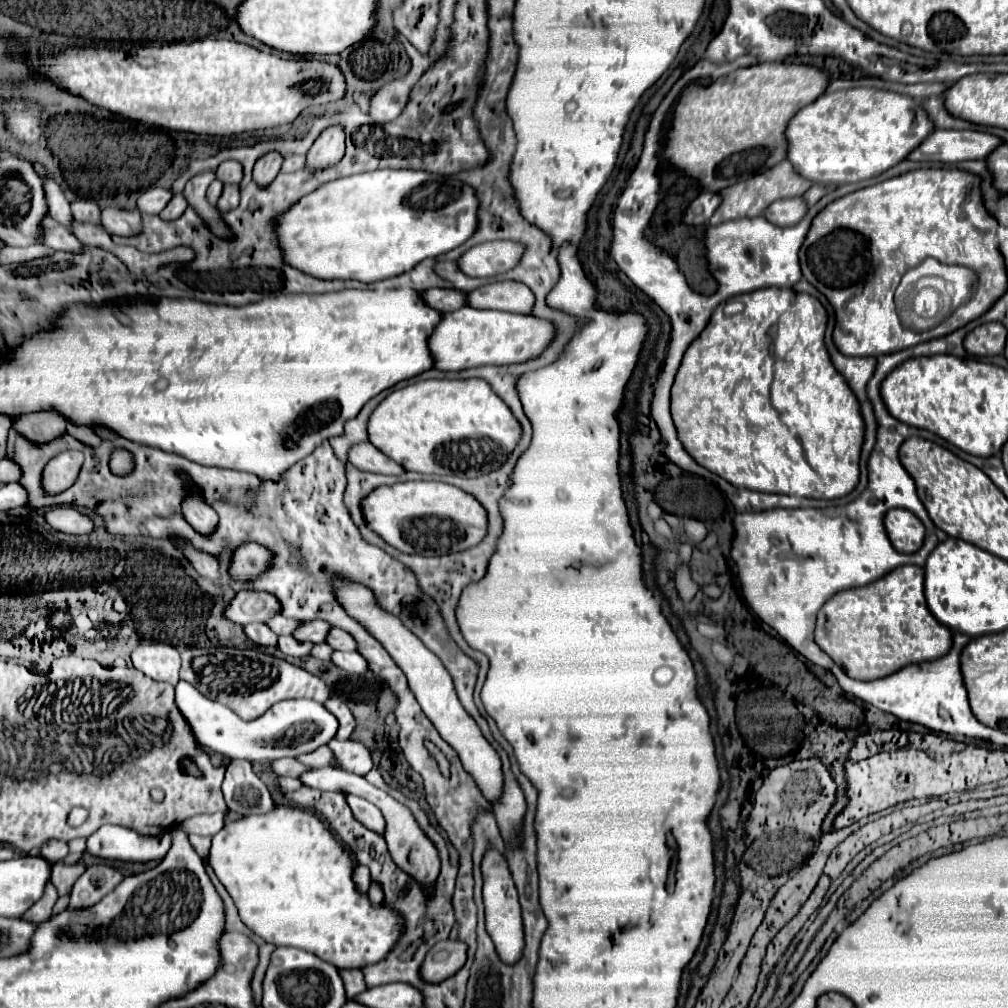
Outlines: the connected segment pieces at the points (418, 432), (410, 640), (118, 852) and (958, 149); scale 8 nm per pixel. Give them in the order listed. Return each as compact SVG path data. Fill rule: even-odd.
M427 379L395 389L369 419L369 441L407 471L481 477L495 471L521 441L521 423L481 379Z
M335 579L333 587L337 591L339 603L349 611L349 615L353 615L353 619L357 619L361 625L365 625L383 643L387 653L401 667L401 671L407 675L409 687L415 693L423 713L435 725L439 735L457 751L457 755L459 755L459 759L463 763L463 769L475 779L475 783L481 789L483 797L489 803L499 803L501 793L503 793L501 757L491 747L491 743L483 737L483 733L481 733L479 725L475 723L475 719L461 707L461 701L457 699L457 693L455 693L455 687L453 687L453 679L447 673L447 669L443 667L441 659L437 655L433 655L419 641L419 637L415 637L407 627L403 627L403 623L395 615L389 615L387 611L381 611L377 607L377 603L375 603L373 593L367 587L361 587L357 583L347 583L347 581L341 581L341 579ZM363 605L369 605L369 617L359 613L359 607L363 607Z
M105 825L87 839L87 853L117 861L161 861L171 847L171 835L145 837L133 829Z
M937 129L937 135L929 135L923 147L909 157L911 161L941 161L941 163L959 163L969 159L987 159L997 147L1005 141L997 135L983 131L945 131Z

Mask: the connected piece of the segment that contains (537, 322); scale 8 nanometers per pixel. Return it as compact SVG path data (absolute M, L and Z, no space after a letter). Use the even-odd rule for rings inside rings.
M461 307L461 311L443 315L443 321L437 325L437 329L429 339L429 349L433 353L437 369L459 371L465 367L513 365L513 363L525 363L529 359L537 359L553 343L553 337L557 337L555 325L535 315L521 315L521 313L507 313L507 311L477 311L473 307Z

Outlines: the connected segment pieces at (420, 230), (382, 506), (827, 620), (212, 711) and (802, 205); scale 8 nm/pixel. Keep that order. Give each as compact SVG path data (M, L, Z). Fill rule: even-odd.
M377 169L319 187L313 195L295 203L287 215L277 219L277 233L285 259L289 259L293 267L301 267L301 271L321 279L357 279L371 283L407 273L423 259L439 257L463 245L479 227L477 211L477 191L467 183L449 183L429 171Z
M407 481L377 487L363 501L363 515L373 531L403 553L447 555L479 545L487 535L487 511L469 493L439 481Z
M903 565L891 571L891 575L885 575L865 587L847 589L833 595L833 599L829 599L817 615L817 629L815 629L817 645L821 645L821 649L829 653L831 659L841 669L845 669L849 677L859 681L875 681L885 675L893 675L895 671L907 665L943 657L945 651L953 647L953 633L949 627L937 623L937 619L931 615L923 595L923 581L925 581L923 567Z
M179 681L175 687L175 703L189 719L189 725L195 731L195 739L205 749L227 755L229 759L281 759L281 757L299 757L303 753L311 753L321 745L327 745L337 729L337 717L319 701L313 699L285 699L275 703L263 717L255 721L241 721L227 705L213 701L199 693L191 683Z
M791 197L791 199L779 199L767 207L763 213L765 219L769 219L773 225L785 227L785 225L797 225L807 215L807 201L803 197Z

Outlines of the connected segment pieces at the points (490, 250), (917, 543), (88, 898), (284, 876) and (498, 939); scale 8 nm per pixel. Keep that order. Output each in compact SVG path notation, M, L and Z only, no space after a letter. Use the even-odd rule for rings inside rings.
M491 241L477 247L471 247L461 259L461 271L469 277L493 277L507 273L509 269L521 263L525 253L523 243L515 241Z
M891 509L885 515L885 529L899 553L917 553L925 541L925 527L907 509Z
M91 865L77 879L71 889L69 907L85 907L101 901L109 891L113 891L123 881L123 875L109 865Z
M279 803L269 813L247 815L233 823L225 823L213 837L209 865L233 897L239 917L249 931L273 945L305 949L337 969L363 969L385 961L405 931L405 919L397 909L389 905L377 907L367 893L357 889L353 881L355 861L351 851L337 841L333 831L327 829L317 815L295 805Z
M489 851L483 857L483 903L485 903L485 919L487 919L487 933L491 935L497 955L507 965L517 963L521 959L521 953L525 949L525 933L523 933L523 917L521 917L521 905L517 899L517 889L511 879L511 871L507 861L497 851Z

